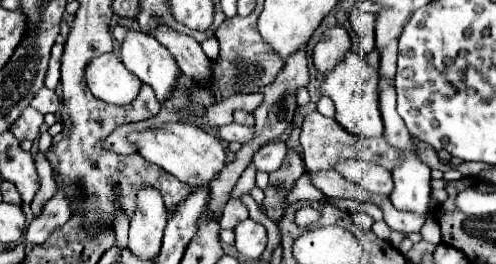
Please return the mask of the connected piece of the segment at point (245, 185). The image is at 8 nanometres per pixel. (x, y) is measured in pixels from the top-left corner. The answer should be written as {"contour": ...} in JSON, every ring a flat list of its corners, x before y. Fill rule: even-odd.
{"contour":[[252,162,245,169,231,193,231,198,241,199,243,194,250,192,255,186,256,170]]}

